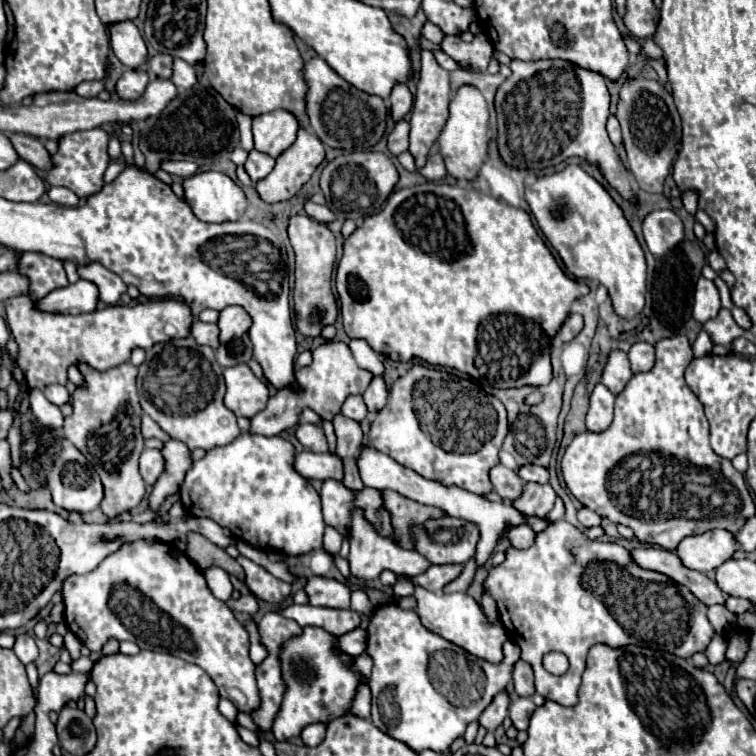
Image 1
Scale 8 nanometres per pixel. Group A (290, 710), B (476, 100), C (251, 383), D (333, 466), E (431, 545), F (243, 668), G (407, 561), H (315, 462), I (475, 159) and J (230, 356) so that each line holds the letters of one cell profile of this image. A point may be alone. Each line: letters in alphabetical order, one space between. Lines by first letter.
A
B I
C
D H
E
F
G
J

